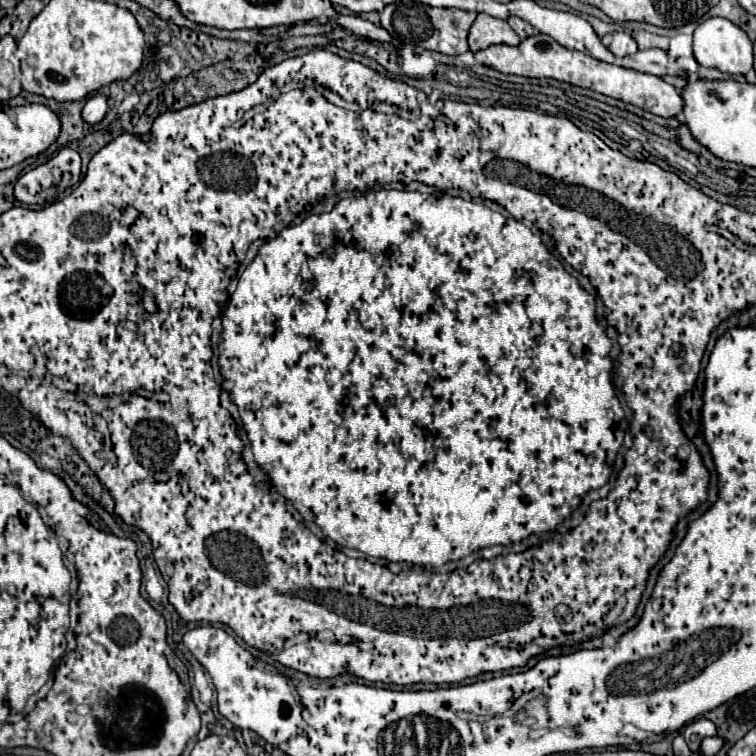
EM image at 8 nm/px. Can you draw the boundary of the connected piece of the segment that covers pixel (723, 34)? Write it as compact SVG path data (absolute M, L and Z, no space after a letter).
M708 18L694 30L694 58L700 66L716 68L726 74L748 74L752 70L752 42L748 34L728 18Z

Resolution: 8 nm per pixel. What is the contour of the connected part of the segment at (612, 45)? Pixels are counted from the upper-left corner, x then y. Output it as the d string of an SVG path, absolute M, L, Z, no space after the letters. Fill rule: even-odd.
M612 32L602 38L604 46L616 56L632 56L638 52L638 44L630 32Z

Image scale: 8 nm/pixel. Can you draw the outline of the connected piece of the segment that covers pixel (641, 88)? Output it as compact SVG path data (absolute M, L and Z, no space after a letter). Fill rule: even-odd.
M534 34L530 38L524 38L518 46L508 46L508 44L488 46L476 52L474 58L476 62L496 68L498 72L504 72L504 74L518 74L518 76L528 76L528 78L554 78L554 80L568 82L574 86L590 88L604 96L630 102L662 118L674 118L678 112L684 110L684 98L680 98L680 92L672 84L664 82L662 78L652 76L652 74L642 74L636 70L628 70L628 68L620 68L620 66L612 66L588 54L582 54L578 50L568 50L546 34Z

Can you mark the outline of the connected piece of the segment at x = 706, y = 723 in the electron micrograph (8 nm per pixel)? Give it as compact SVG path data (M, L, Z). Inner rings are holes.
M706 718L694 720L692 724L688 724L688 726L684 728L684 740L686 740L686 742L694 740L694 742L690 744L690 746L692 746L692 752L698 748L700 740L706 738L706 736L716 736L716 726L714 726L714 722L710 722L710 720L706 720Z

